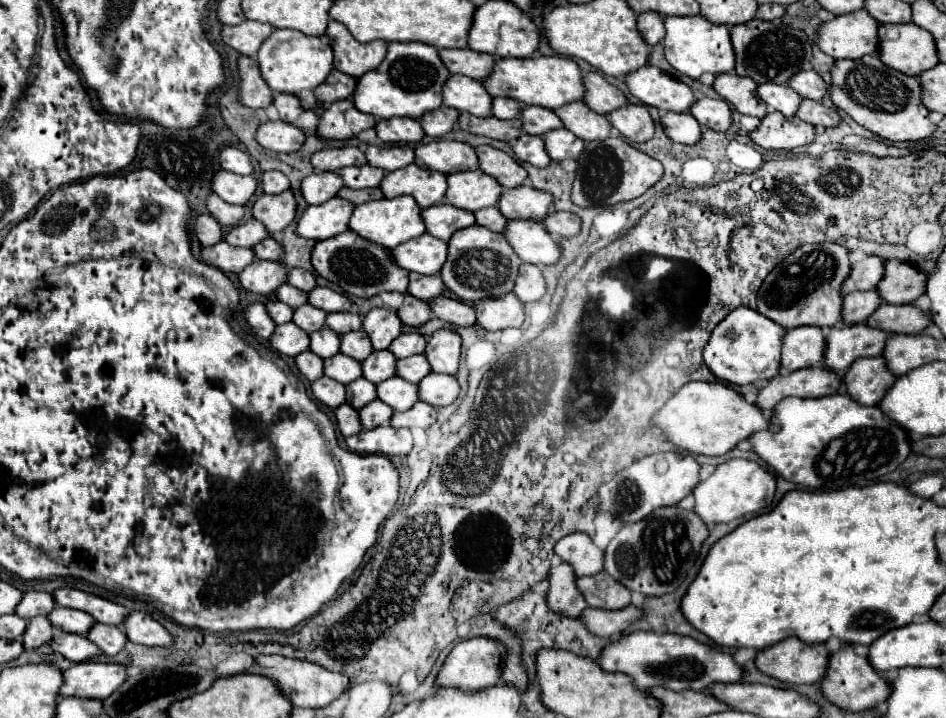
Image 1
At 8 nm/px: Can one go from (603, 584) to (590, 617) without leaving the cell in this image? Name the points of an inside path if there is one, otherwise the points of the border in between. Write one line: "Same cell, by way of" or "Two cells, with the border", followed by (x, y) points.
Two cells, with the border (587, 606), (598, 609), (620, 610), (624, 609), (624, 607), (628, 607), (628, 605), (635, 603)

